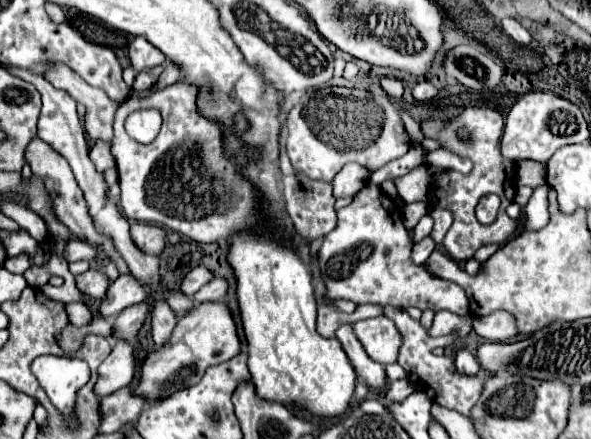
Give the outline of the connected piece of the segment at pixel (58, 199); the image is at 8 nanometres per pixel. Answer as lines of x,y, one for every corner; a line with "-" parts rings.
32,139
32,143
30,143
28,149
26,149
26,161
28,161
30,167
32,167
32,173
44,179
46,189
50,191
50,195
52,195
52,199
54,199
54,211
56,211
58,219
72,231
72,235
78,237
78,239
82,239
82,241
88,241
90,245
96,245
98,249
102,249
112,261
116,261
120,273
128,273
126,263
120,259
120,255
116,253
116,249
114,249
114,245
110,243
110,239
106,239
104,235
96,233
96,229
94,229
94,225
92,225
92,219
90,219
90,215
88,215
88,207
86,207
84,195
82,195
82,191
80,191
80,187
78,187
78,183
76,183
76,179
74,179
74,175
72,175
72,171
70,171
70,167
68,167
66,159
62,159
62,155
58,155
58,153
56,153
52,147
48,147
48,143
44,143
42,139

